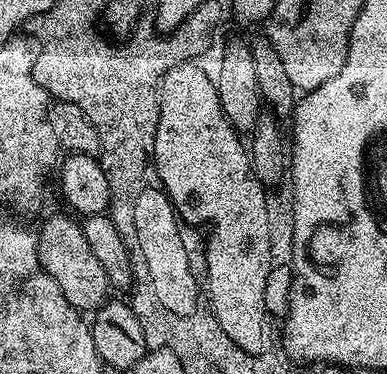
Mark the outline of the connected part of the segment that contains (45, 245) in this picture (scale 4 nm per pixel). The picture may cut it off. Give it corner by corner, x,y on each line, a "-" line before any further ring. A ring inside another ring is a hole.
51,215
44,221
43,228
38,228
39,260
45,274
61,285
61,293
65,293
69,302
80,312
91,313
102,307
108,298
109,284
101,261
97,261
93,249
89,249
89,241
85,241
82,222
67,215

